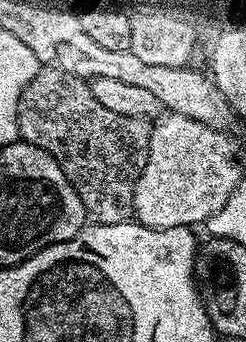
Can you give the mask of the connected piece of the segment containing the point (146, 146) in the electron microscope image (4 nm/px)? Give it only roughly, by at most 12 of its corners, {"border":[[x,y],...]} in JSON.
{"border":[[48,64],[20,94],[23,141],[50,152],[85,215],[133,217],[145,119],[109,112]]}

